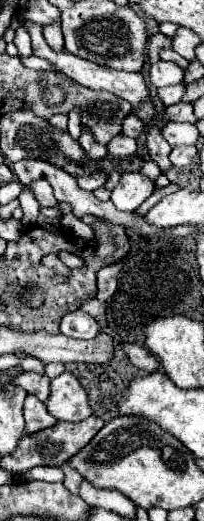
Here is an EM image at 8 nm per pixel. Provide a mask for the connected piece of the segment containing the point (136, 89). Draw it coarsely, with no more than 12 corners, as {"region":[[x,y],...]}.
{"region":[[23,22],[33,54],[77,84],[113,92],[133,110],[151,98],[141,72],[111,70],[53,52],[35,22]]}

